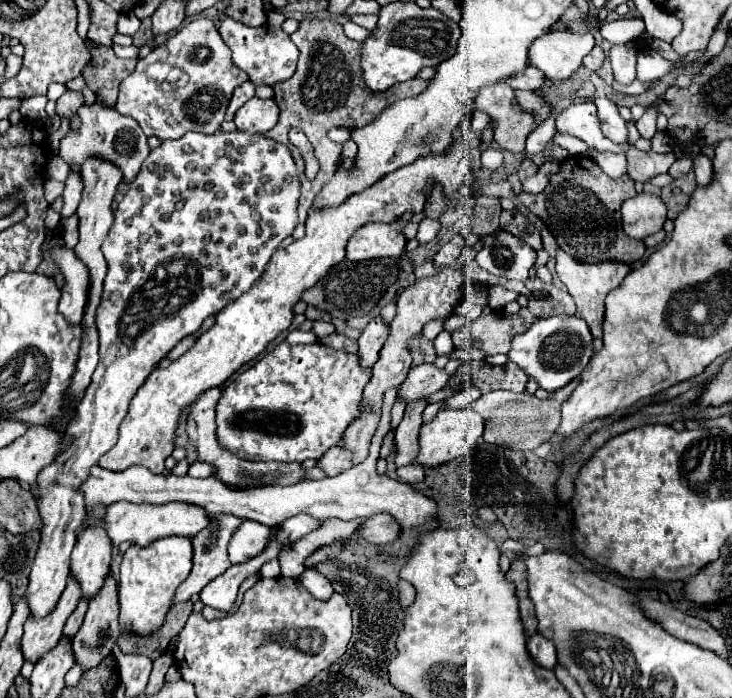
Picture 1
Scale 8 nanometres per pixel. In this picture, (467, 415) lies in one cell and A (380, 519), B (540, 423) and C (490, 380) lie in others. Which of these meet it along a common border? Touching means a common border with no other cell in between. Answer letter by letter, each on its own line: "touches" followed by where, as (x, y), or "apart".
A: apart
B: touches (482, 418)
C: apart

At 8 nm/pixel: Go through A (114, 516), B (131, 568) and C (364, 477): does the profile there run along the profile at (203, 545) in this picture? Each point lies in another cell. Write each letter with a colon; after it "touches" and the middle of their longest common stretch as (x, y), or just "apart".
A: touches (203, 530)
B: touches (188, 573)
C: touches (229, 512)

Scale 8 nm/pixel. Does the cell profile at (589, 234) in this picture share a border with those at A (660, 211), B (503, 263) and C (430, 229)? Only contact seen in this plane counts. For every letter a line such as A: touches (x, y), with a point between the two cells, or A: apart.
A: touches (621, 220)
B: apart
C: apart

